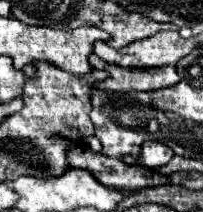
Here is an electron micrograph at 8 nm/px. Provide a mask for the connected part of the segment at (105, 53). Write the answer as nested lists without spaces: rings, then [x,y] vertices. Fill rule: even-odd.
[[[96,42],[96,46],[94,46],[94,54],[98,54],[98,56],[100,56],[102,60],[106,60],[106,62],[116,64],[116,50],[110,48],[106,42]]]

